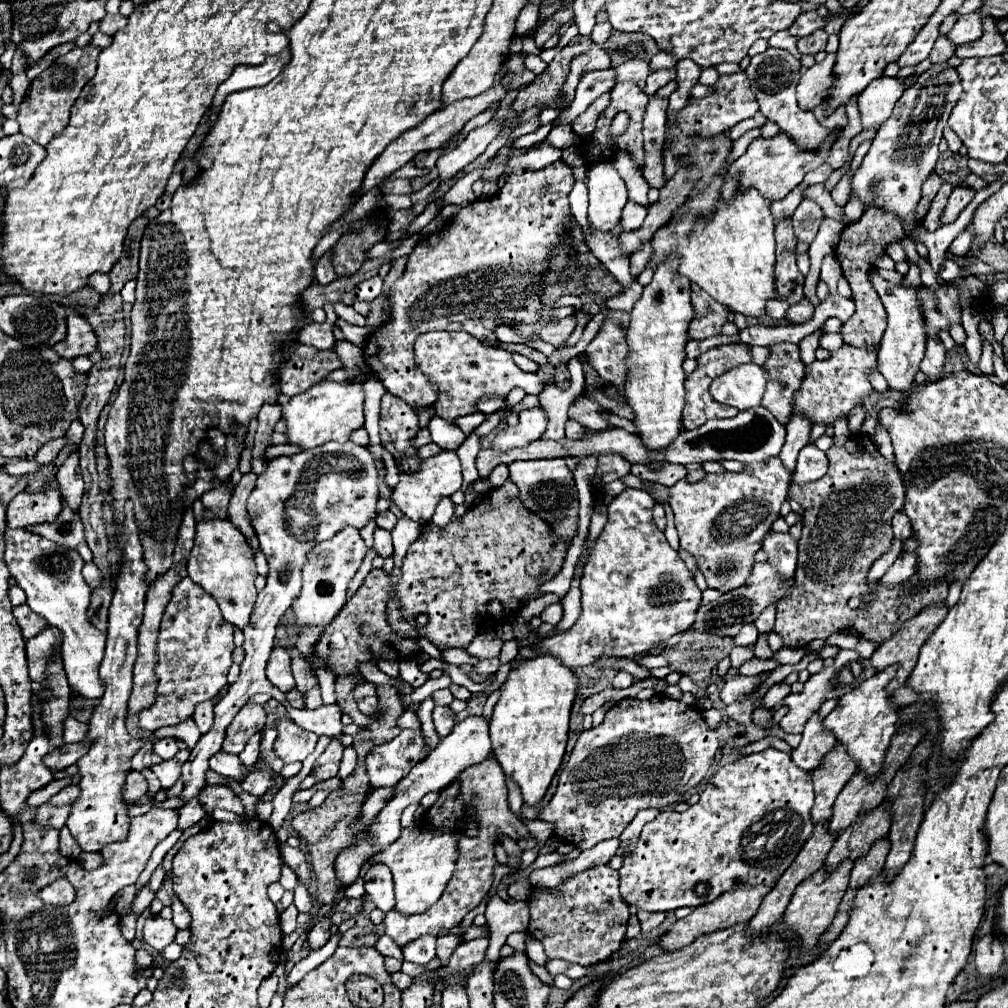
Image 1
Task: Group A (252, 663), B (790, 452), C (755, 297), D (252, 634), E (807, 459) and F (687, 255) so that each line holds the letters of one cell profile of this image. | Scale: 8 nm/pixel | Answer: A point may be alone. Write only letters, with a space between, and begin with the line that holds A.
A D
B
C F
E

